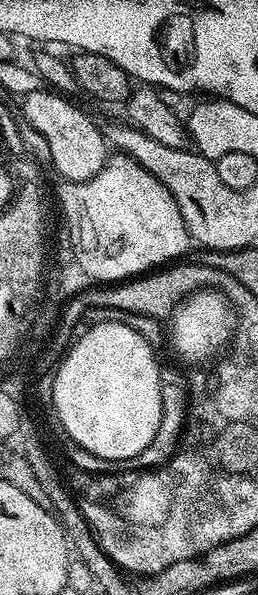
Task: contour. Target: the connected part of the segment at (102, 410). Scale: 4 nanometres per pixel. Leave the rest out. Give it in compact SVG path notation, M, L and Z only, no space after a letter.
M108 321L86 328L79 340L70 344L55 372L51 407L54 418L59 420L76 447L85 449L102 459L132 459L153 441L161 421L161 393L159 367L155 364L152 344L142 331L129 329L129 325Z

